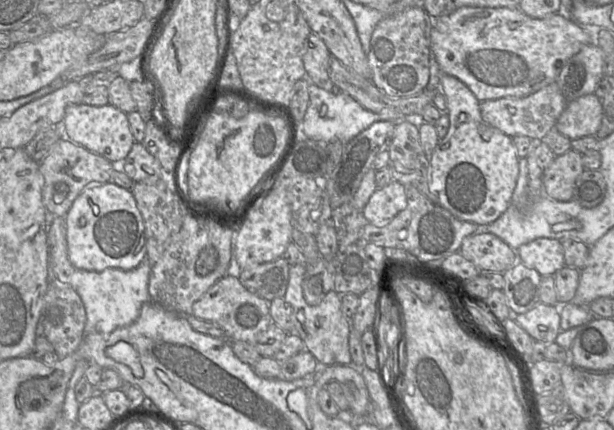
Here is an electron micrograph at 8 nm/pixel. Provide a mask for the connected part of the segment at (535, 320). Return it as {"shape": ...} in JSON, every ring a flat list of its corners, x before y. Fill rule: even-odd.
{"shape":[[539,302,531,310,514,318,535,341,553,343,561,331,559,307]]}

